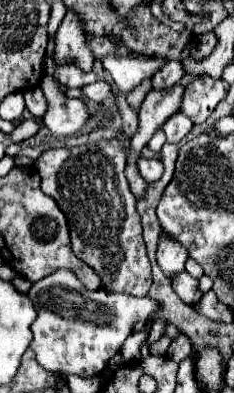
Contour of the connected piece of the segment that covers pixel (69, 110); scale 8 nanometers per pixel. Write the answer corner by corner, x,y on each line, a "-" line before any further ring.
44,76
41,80
41,89
47,99
47,111
43,115
43,125
49,129
49,133
57,137
65,137
85,127
89,119
89,111
80,99
71,99
62,95
58,86
59,81
53,77

